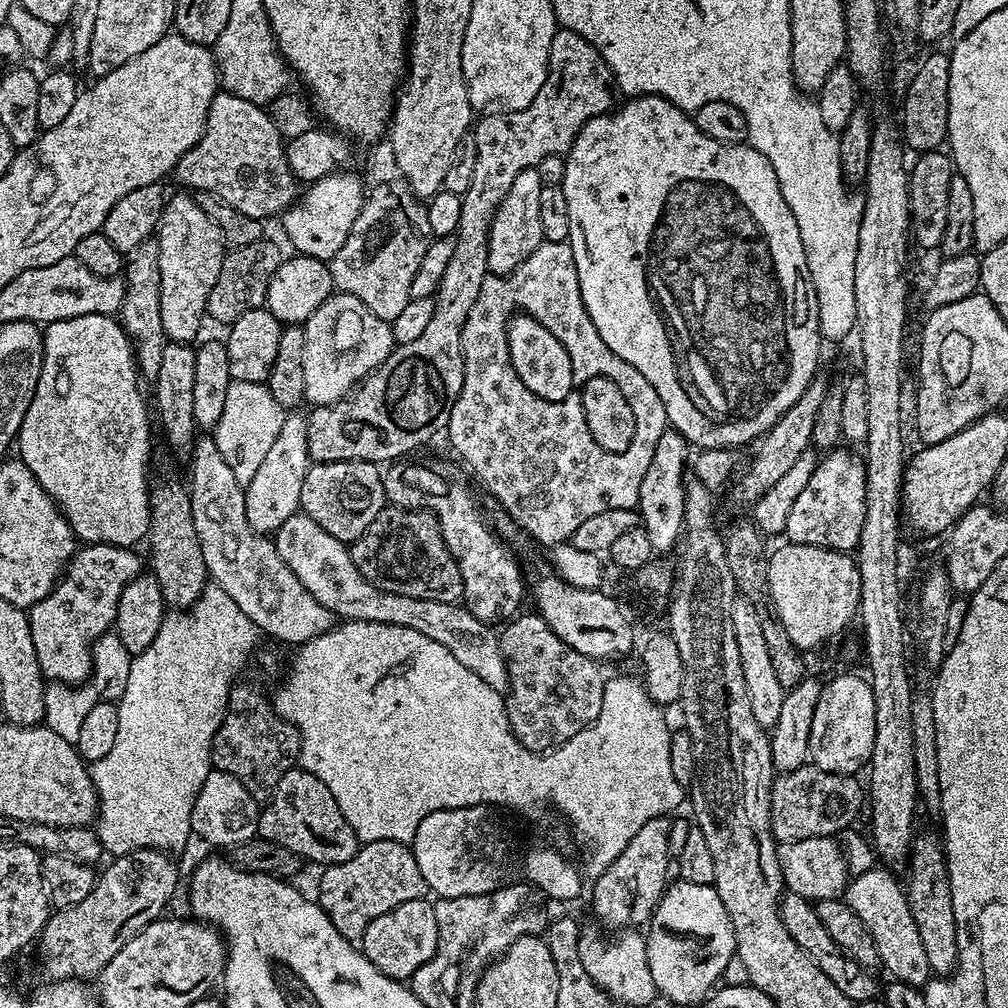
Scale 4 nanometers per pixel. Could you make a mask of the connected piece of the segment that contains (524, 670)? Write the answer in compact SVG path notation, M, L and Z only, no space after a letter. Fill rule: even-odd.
M539 614L524 615L507 621L504 632L499 633L504 661L508 664L504 709L518 742L535 752L546 752L574 738L574 734L598 718L606 676L600 673L597 661L566 646Z

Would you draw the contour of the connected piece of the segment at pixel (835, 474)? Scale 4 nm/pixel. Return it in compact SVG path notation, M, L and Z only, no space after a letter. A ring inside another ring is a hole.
M837 447L817 463L810 482L806 482L790 509L790 518L786 518L783 535L789 541L849 554L860 547L862 522L866 522L866 460L863 455L855 456L847 450L852 451Z

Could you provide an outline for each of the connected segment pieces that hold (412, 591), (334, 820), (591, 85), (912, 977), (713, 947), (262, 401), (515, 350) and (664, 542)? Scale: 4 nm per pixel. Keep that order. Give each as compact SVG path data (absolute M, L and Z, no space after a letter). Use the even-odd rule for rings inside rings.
M385 506L366 526L366 530L357 540L350 544L354 565L374 587L402 594L411 598L433 599L437 602L455 604L464 595L462 590L462 574L458 570L458 562L446 550L446 542L442 538L442 530L435 512L431 510L413 510L408 506Z
M295 766L278 778L272 796L260 809L260 830L264 840L278 842L286 850L294 850L305 861L313 860L319 866L350 862L360 848L360 840L350 830L350 822L342 818L334 794L326 790L326 782L318 782L314 774Z
M560 28L550 50L548 77L546 82L542 82L542 90L538 90L534 102L517 112L491 111L475 121L474 135L478 154L474 158L474 175L466 194L460 197L462 214L458 218L446 270L440 279L440 287L436 290L430 323L419 338L414 338L414 342L396 344L386 362L377 366L347 398L337 404L321 404L307 413L306 442L309 461L325 464L365 460L380 466L385 462L399 461L404 458L400 456L422 447L431 436L436 436L439 432L441 435L442 430L447 429L450 410L454 410L454 402L464 381L462 326L470 314L470 309L474 307L478 290L482 290L485 276L490 272L488 231L494 214L498 206L502 206L502 198L506 198L514 178L518 178L522 170L535 168L547 155L567 153L584 123L595 116L603 116L613 107L612 92L614 93L612 71L609 70L602 54L574 30Z
M884 866L872 868L861 876L853 875L848 881L846 889L846 902L858 918L862 918L862 926L870 930L876 943L876 953L880 955L880 964L888 967L893 981L909 984L918 989L923 989L928 983L933 972L928 965L925 947L922 946L921 935L914 924L908 905L905 885L900 884L891 876L889 869Z
M682 879L669 883L664 889L646 925L644 941L646 962L650 962L650 978L657 993L678 1006L699 1005L717 987L716 979L736 956L734 926L715 887Z
M233 380L230 390L226 390L226 406L222 406L222 418L216 423L214 439L240 484L247 486L250 478L254 478L262 458L266 458L274 438L278 438L278 430L282 430L285 415L286 409L274 402L274 394L270 394L264 384Z
M513 315L508 322L508 349L510 362L525 386L538 398L546 398L550 402L566 400L574 392L574 370L570 362L570 354L566 354L566 346L542 326L533 316Z
M665 430L662 438L658 438L658 446L654 446L654 458L650 458L650 466L646 469L646 474L642 478L642 490L640 491L640 503L638 505L638 516L642 521L642 526L648 532L650 546L653 553L664 554L681 539L684 532L684 490L686 487L686 475L684 471L689 471L690 456L688 460L690 445L686 437L675 430Z

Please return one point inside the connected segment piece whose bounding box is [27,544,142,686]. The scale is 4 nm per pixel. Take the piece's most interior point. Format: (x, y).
(65, 625)

